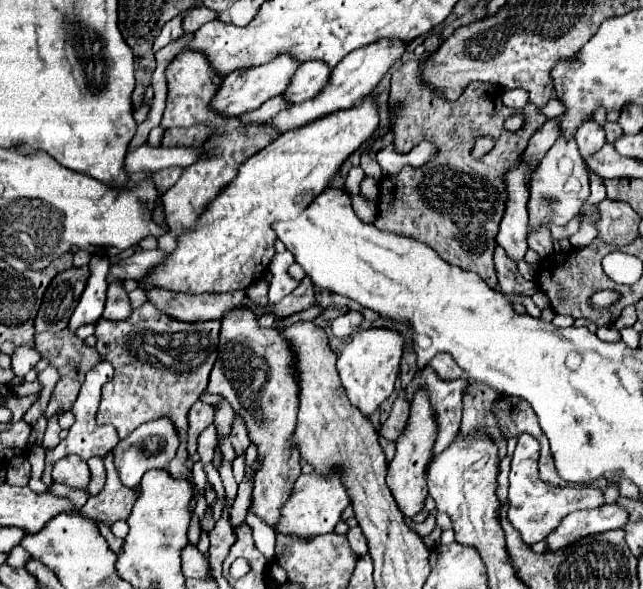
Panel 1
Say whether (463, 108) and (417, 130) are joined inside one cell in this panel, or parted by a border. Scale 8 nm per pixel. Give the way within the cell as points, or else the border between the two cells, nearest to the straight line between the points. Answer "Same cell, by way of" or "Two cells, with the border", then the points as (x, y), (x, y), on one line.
Same cell, by way of (446, 123)

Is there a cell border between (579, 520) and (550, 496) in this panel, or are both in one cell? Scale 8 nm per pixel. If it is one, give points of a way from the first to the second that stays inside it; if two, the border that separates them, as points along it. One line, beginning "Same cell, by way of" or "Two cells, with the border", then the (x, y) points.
Two cells, with the border (545, 540), (550, 536), (550, 533), (553, 533), (561, 525), (562, 519), (570, 513), (579, 510), (595, 509), (596, 507), (601, 507), (605, 502)

